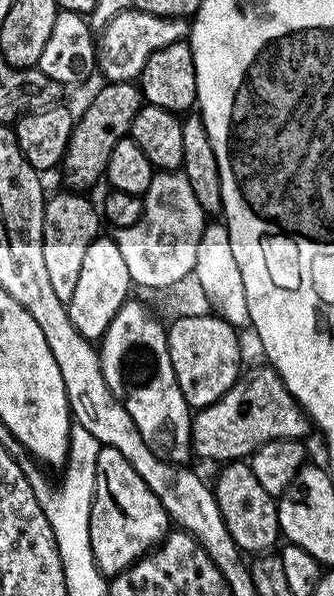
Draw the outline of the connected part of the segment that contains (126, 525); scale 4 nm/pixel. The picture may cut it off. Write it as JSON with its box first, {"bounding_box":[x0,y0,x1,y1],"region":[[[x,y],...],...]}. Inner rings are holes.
{"bounding_box":[90,446,170,576],"region":[[[101,446],[98,452],[98,472],[96,473],[96,495],[90,512],[90,544],[94,548],[94,560],[106,576],[119,576],[132,567],[145,554],[156,549],[164,541],[170,530],[168,513],[162,508],[158,496],[146,488],[146,480],[130,468],[126,456],[109,446]]]}

